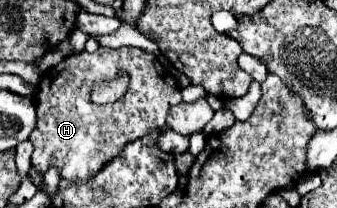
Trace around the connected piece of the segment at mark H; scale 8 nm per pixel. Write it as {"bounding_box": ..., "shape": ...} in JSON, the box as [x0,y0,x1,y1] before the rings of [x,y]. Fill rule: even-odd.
{"bounding_box":[29,46,181,180],"shape":[[[123,46],[117,50],[99,48],[93,54],[89,54],[89,52],[71,54],[71,56],[63,58],[57,66],[45,70],[41,74],[41,82],[37,84],[37,92],[33,96],[33,102],[37,108],[37,124],[35,124],[35,130],[31,132],[31,138],[29,138],[29,142],[33,144],[33,158],[31,158],[33,166],[41,174],[45,174],[45,170],[49,166],[57,166],[61,170],[61,178],[89,180],[107,162],[111,162],[115,156],[119,156],[125,142],[133,142],[145,134],[153,134],[157,130],[163,130],[165,116],[167,116],[169,108],[181,102],[181,88],[177,86],[175,76],[163,68],[163,64],[157,60],[157,56],[153,56],[141,48],[135,48],[135,46]],[[119,70],[127,70],[131,76],[127,94],[119,102],[113,102],[107,106],[93,104],[89,100],[93,84],[99,80],[109,80],[109,78],[117,76]]]}

